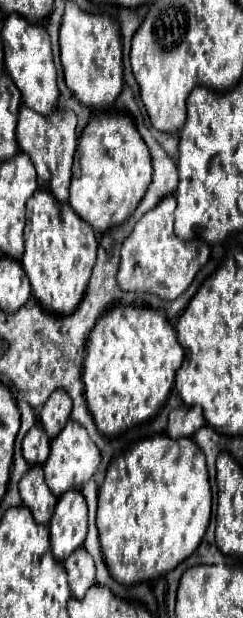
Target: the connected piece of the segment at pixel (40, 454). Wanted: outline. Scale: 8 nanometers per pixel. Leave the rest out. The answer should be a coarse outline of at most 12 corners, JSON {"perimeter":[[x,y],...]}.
{"perimeter":[[36,424],[22,440],[28,464],[44,464],[50,438]]}

